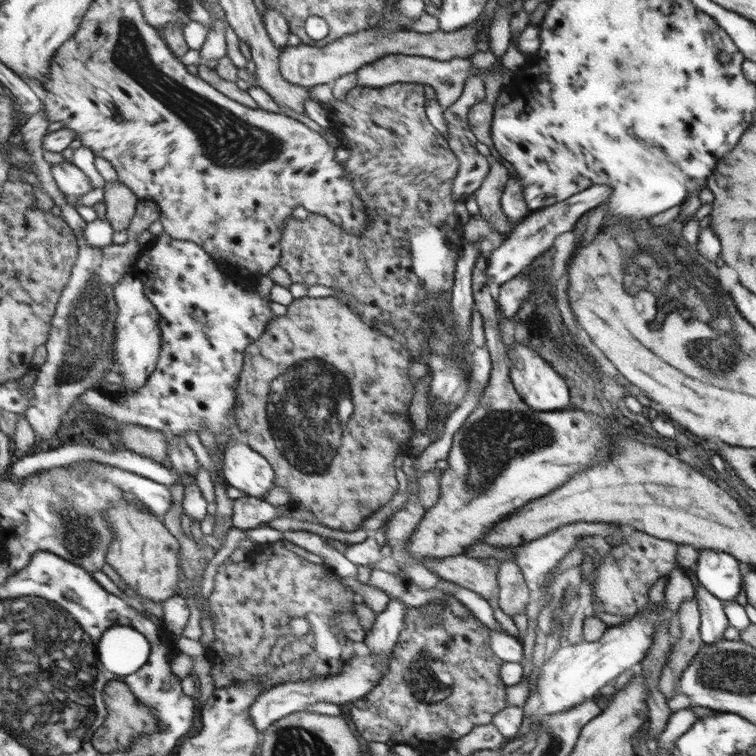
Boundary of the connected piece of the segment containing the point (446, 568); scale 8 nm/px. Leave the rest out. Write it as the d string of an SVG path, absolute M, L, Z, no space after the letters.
M462 554L424 559L423 565L443 580L467 588L493 604L499 597L497 568L500 561L496 559L474 559Z

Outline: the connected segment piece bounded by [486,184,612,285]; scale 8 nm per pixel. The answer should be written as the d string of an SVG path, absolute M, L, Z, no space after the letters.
M594 186L586 188L586 192L578 192L578 196L570 196L570 200L563 200L561 203L553 203L552 206L534 211L521 223L511 230L511 234L494 249L487 258L486 276L490 278L490 283L502 285L511 278L519 275L528 266L537 263L537 261L547 254L552 247L552 242L562 233L572 231L578 219L586 211L598 206L608 194L610 186Z

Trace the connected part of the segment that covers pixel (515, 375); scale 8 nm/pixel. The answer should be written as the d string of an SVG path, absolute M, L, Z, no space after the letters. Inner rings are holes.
M515 343L512 348L509 348L508 360L512 361L509 376L517 392L524 398L526 404L530 405L530 408L540 412L552 412L564 410L566 406L570 406L570 394L568 394L566 382L546 363L546 360L539 356L538 352L534 352L524 344Z

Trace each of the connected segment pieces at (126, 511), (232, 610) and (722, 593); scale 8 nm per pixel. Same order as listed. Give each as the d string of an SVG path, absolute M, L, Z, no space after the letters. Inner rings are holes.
M126 501L114 502L110 507L110 524L113 525L114 540L110 543L109 564L120 575L127 587L132 588L140 599L150 599L154 603L164 604L166 598L172 599L174 594L174 586L178 580L178 550L180 544L178 539L166 528L163 523L163 517L146 511L146 508L141 508L141 504L126 503Z
M282 539L268 543L264 550L272 554L269 560L260 554L254 562L228 563L228 560L224 560L218 568L214 591L209 598L210 609L215 614L215 638L211 643L212 654L209 655L210 674L216 689L249 683L250 680L264 679L268 689L276 688L285 681L324 678L330 674L340 674L342 668L349 666L350 660L363 653L363 647L349 640L338 623L339 609L348 613L355 604L354 588L350 588L350 584L346 584L346 580L342 580L334 568L313 564L296 555L284 545Z
M704 549L694 565L699 582L719 600L738 600L745 590L748 564L731 553Z

